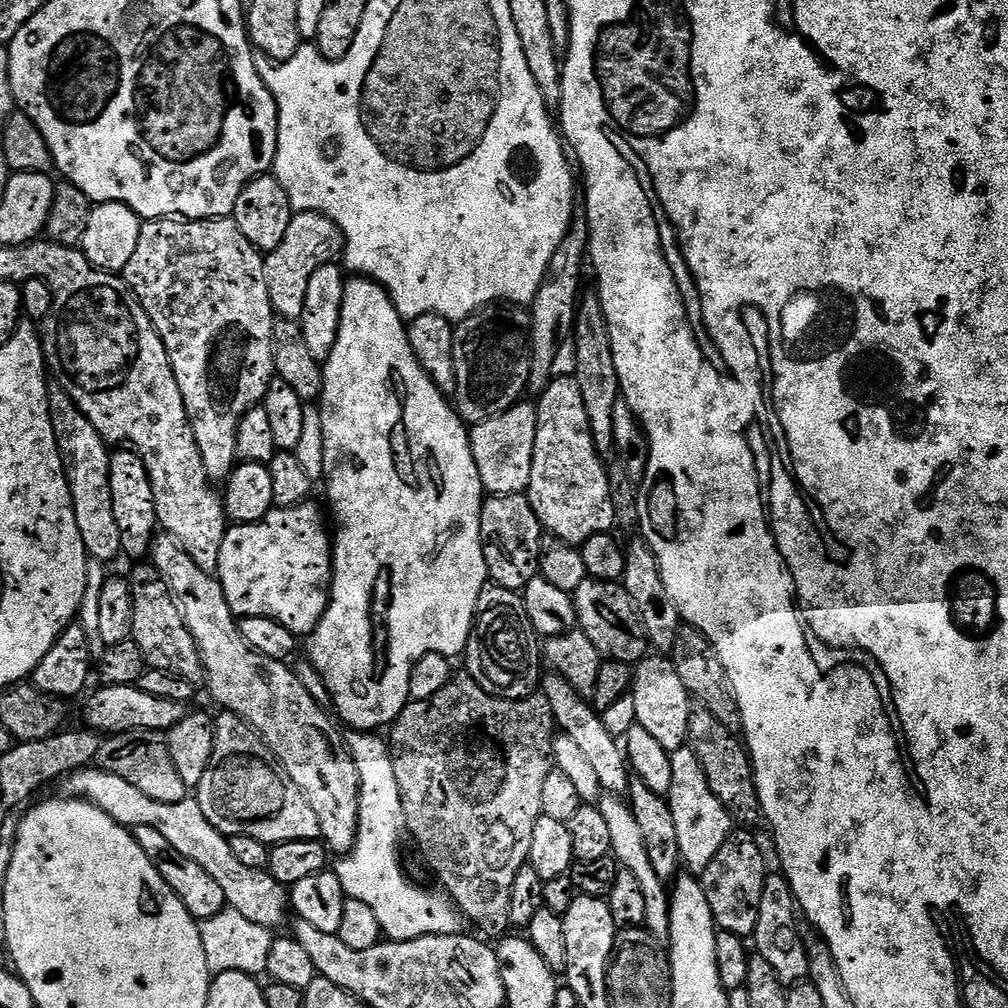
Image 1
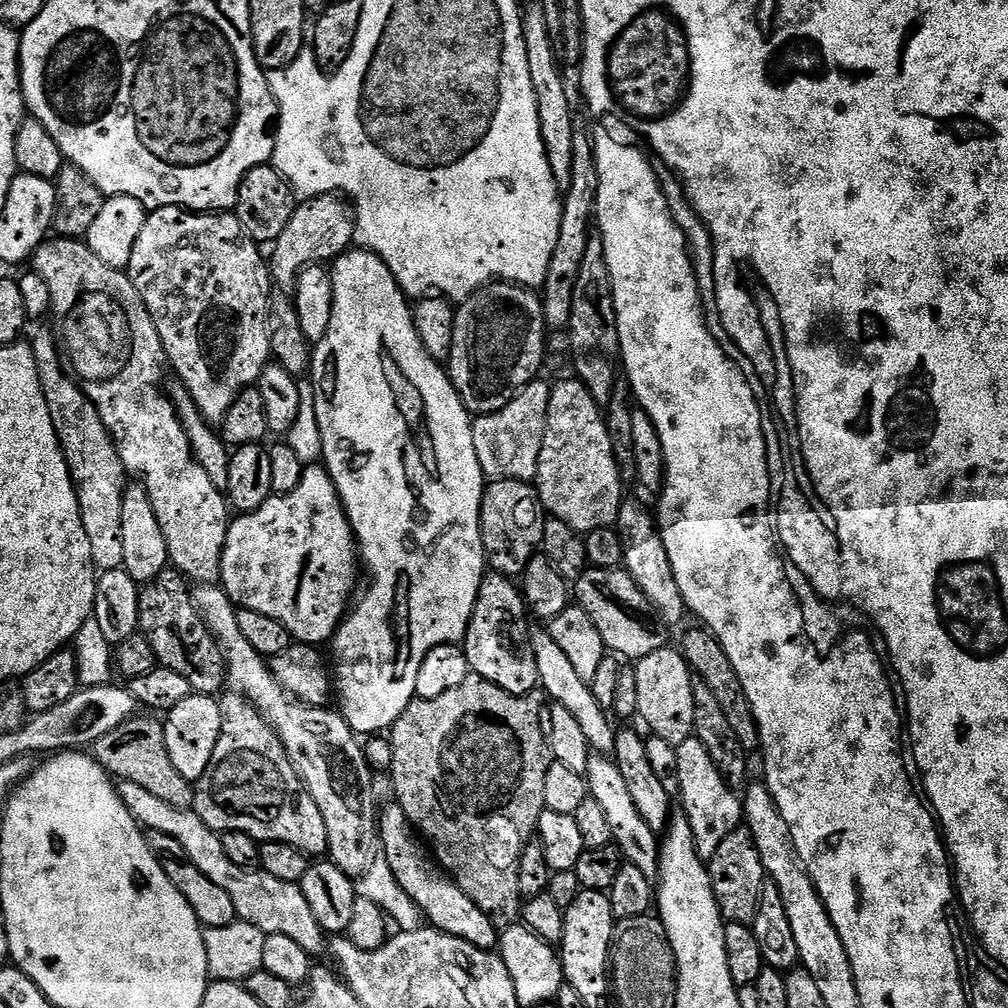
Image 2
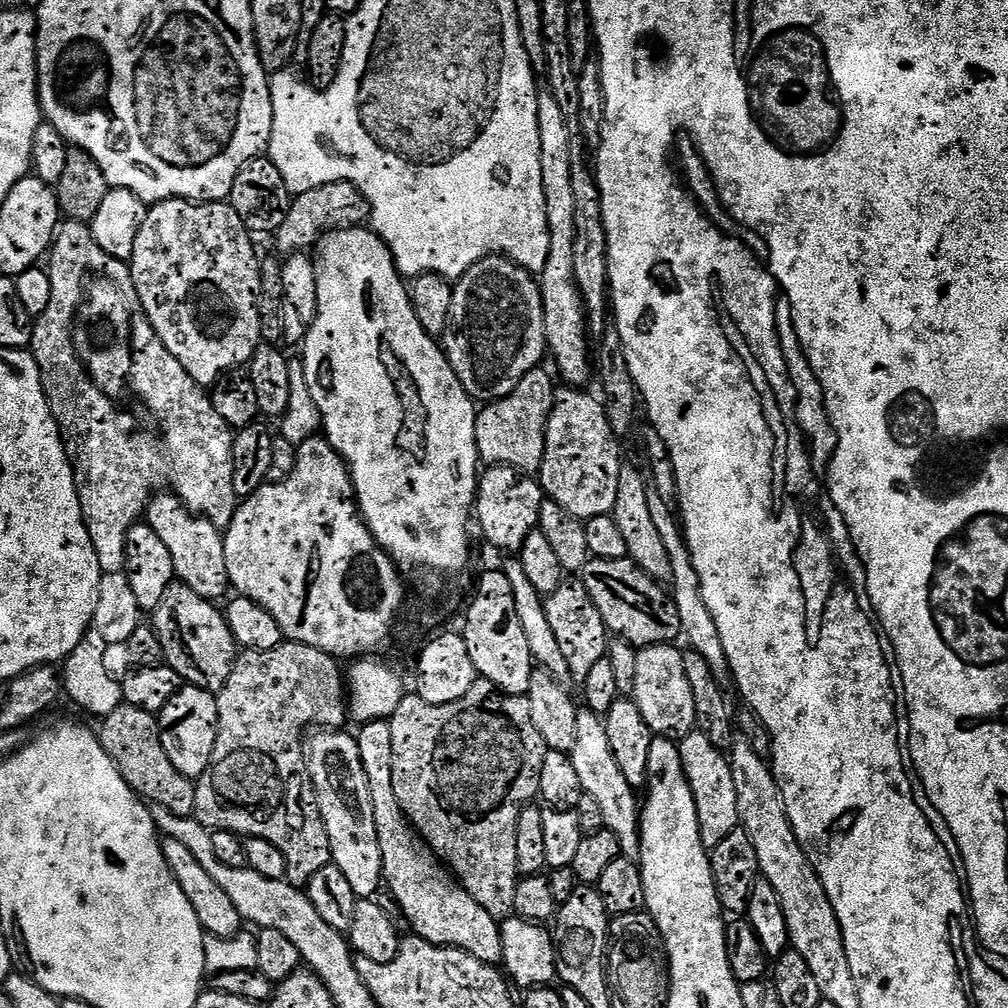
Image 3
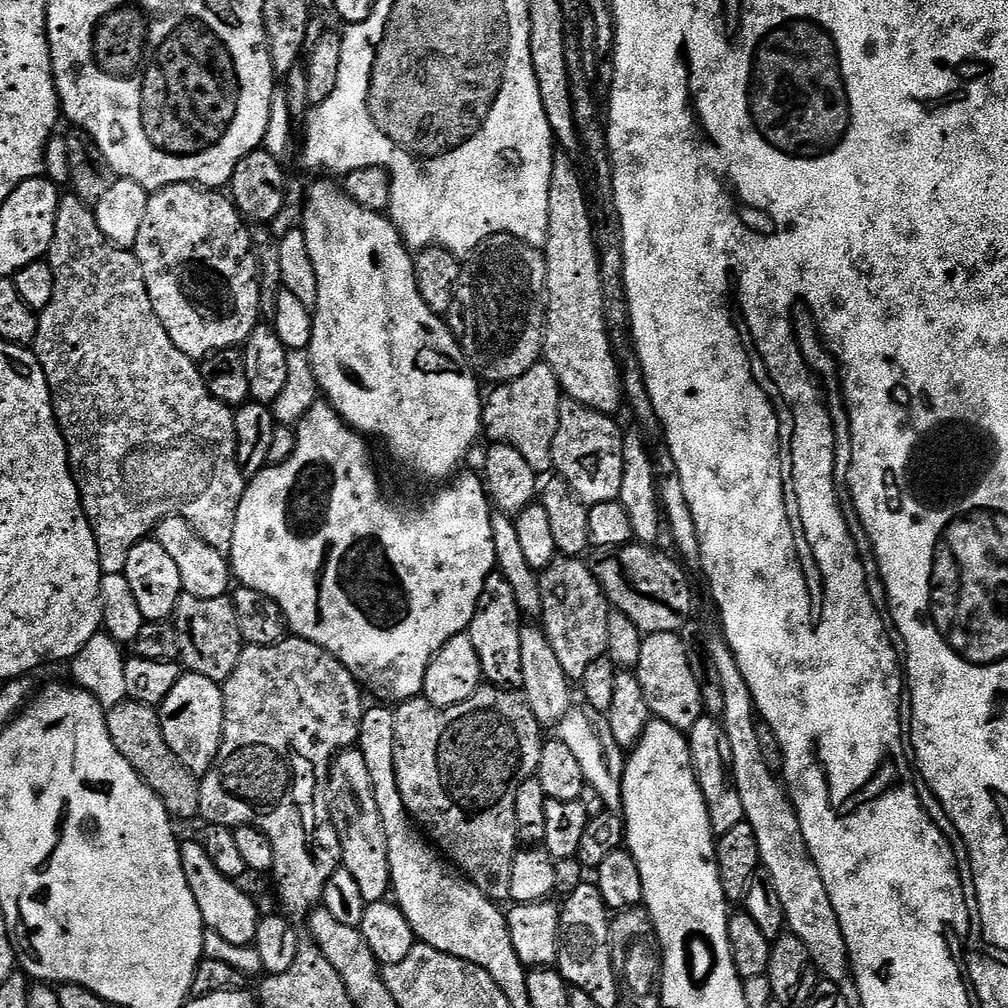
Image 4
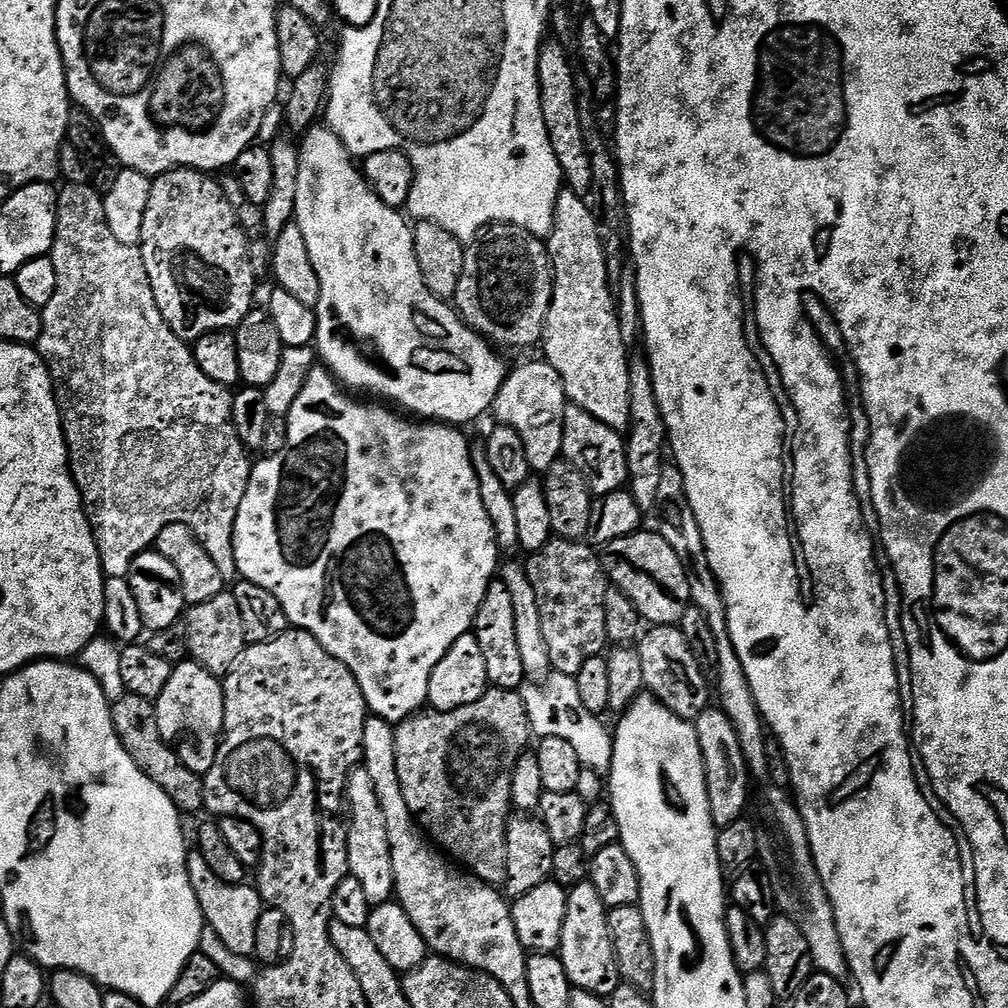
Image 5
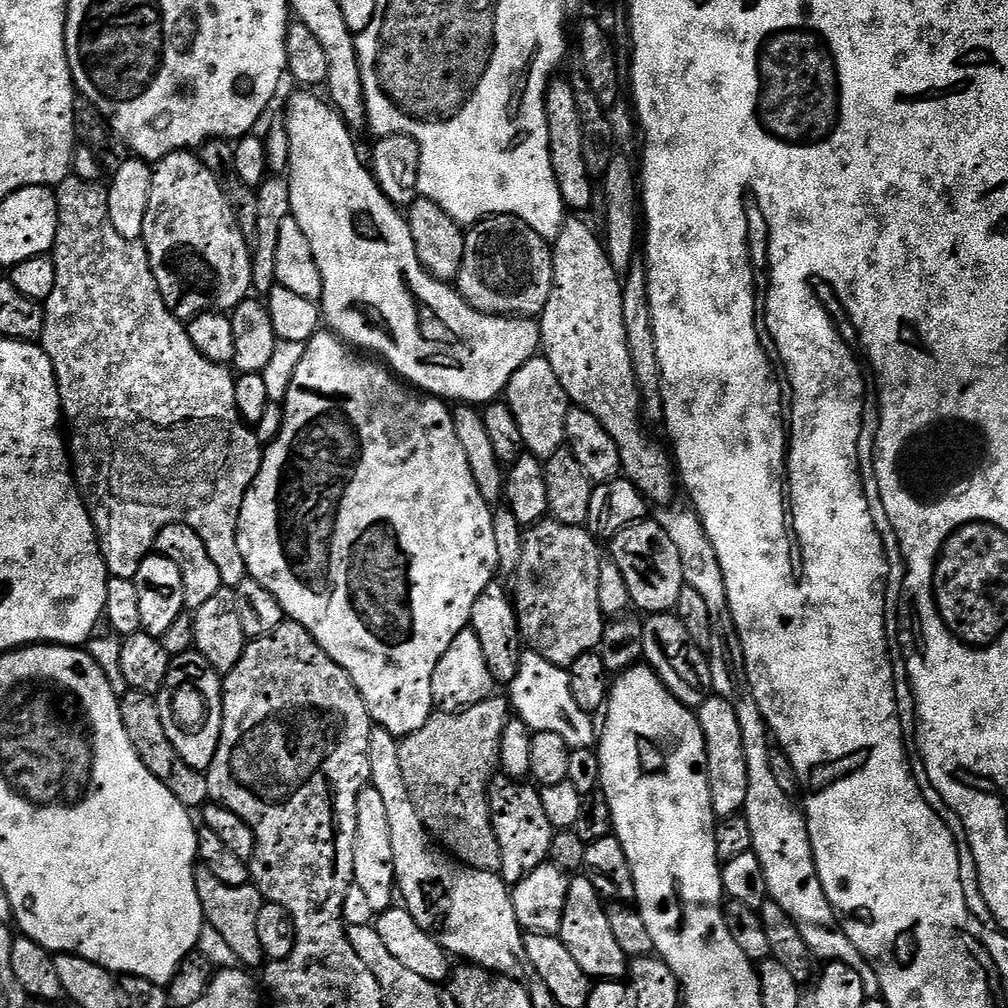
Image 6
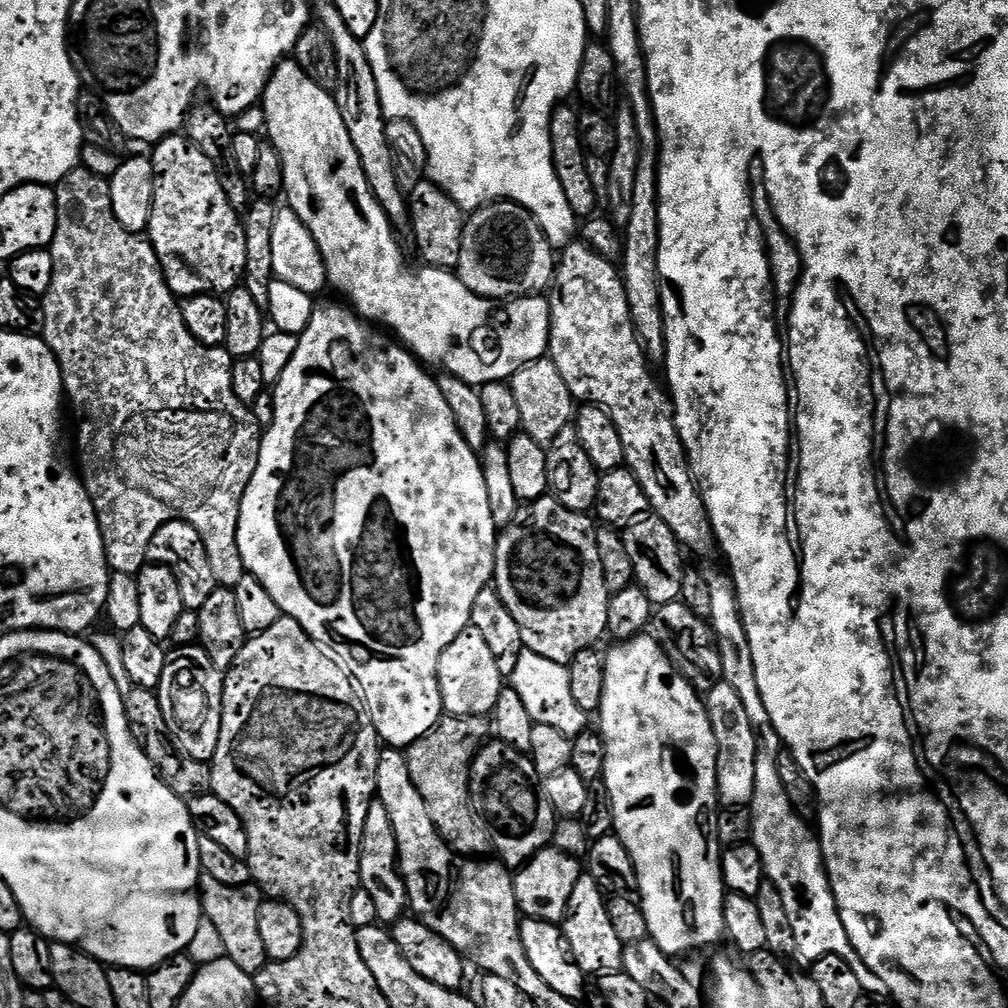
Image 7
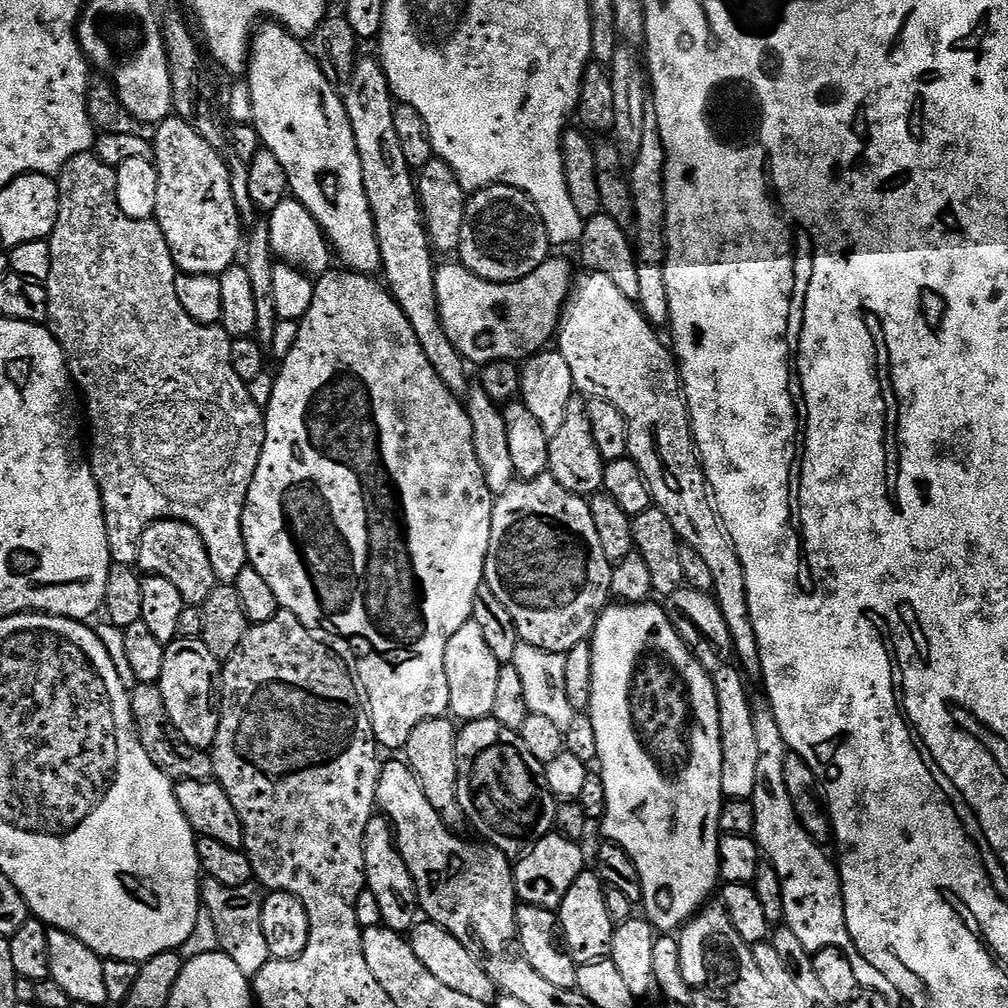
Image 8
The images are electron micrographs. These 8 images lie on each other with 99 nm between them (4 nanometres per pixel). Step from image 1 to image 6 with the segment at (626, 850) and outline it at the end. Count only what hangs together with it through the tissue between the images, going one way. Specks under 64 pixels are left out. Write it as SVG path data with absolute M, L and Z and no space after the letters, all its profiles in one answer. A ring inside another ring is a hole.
M528 650L521 655L518 674L510 685L510 708L533 732L549 732L566 738L568 747L590 748L598 740L598 724L578 702L574 702L574 690L570 690L567 671L554 662L542 658L538 653Z

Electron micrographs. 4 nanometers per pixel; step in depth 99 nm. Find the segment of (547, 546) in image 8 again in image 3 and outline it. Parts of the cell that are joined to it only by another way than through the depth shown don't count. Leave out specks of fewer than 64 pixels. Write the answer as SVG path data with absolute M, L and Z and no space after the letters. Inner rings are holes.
M568 578L545 599L544 609L566 658L568 676L576 682L583 682L590 669L608 655L610 633L606 622L602 622L602 614L598 614L598 606L594 606L594 598L590 598L586 586L579 579Z

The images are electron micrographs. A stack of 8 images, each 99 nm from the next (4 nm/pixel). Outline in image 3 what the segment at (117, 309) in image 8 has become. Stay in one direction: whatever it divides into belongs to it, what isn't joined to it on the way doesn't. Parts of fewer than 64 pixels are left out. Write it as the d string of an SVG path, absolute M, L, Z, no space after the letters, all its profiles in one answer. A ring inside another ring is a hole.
M65 219L57 228L56 239L52 241L52 247L47 253L46 271L50 278L50 303L46 306L46 310L42 310L40 316L35 317L30 351L40 371L48 405L54 414L57 426L60 427L64 448L68 451L68 460L72 464L72 473L76 479L86 530L90 534L90 542L94 542L101 573L118 572L123 569L124 544L128 541L128 531L147 513L149 502L161 490L171 490L190 511L203 516L214 527L221 530L228 529L238 507L232 461L234 429L226 423L222 414L218 414L218 410L214 410L211 395L202 385L194 382L194 378L190 378L190 374L182 370L182 362L178 362L178 358L174 358L174 354L166 350L162 338L158 338L147 316L140 314L132 321L130 388L148 403L149 410L156 415L156 420L164 431L161 440L148 432L135 432L132 429L131 418L116 409L117 401L92 381L91 376L84 371L84 363L76 354L74 325L78 320L82 289L86 281L93 274L103 273L107 279L116 284L128 286L132 282L131 267L125 261L115 260L113 256L106 254L106 250L102 250L96 239L92 237L92 229L88 224Z

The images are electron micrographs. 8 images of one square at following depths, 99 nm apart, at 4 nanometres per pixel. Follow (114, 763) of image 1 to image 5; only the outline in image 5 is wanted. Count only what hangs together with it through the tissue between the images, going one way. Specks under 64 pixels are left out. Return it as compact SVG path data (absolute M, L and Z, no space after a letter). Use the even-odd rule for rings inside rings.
M126 694L112 704L112 721L126 754L134 758L142 774L146 774L146 778L150 778L161 788L181 814L204 808L204 781L198 773L184 765L182 758L178 758L176 751L162 738L153 701Z

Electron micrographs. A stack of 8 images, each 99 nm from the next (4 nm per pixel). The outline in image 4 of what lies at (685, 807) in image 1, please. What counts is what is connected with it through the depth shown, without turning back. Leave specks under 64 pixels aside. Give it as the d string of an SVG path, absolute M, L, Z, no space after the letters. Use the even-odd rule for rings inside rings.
M707 714L700 716L698 722L694 722L694 726L687 729L686 735L690 746L690 754L692 755L692 765L696 771L696 781L702 790L706 810L710 814L712 835L719 838L722 834L726 834L726 830L731 830L732 827L745 823L742 798L738 798L738 786L734 782L734 770L732 769L732 759L730 758L730 738L726 738L723 723Z

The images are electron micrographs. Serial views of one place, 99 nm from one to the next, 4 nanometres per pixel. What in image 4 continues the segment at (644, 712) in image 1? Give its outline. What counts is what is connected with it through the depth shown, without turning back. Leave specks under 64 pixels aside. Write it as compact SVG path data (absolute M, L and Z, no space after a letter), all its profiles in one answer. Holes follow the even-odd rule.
M667 632L666 634L647 633L642 642L642 655L638 657L638 666L634 669L634 674L642 686L642 694L646 694L648 711L655 719L666 722L675 728L687 730L694 726L694 722L698 722L700 716L705 715L698 672L690 662L688 651L679 634L675 632Z

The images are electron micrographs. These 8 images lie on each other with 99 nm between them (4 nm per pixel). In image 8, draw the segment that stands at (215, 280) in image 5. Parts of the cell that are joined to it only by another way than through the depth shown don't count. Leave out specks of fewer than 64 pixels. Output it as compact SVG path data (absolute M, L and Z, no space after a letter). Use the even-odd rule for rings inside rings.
M175 114L155 125L154 132L154 163L158 174L158 202L154 217L156 225L162 230L162 234L166 234L166 246L170 246L172 260L180 272L219 276L237 263L242 252L242 241L246 236L240 211L234 202L232 179L225 157L221 149L210 146L210 142L206 142L206 138L202 138L202 134L194 130L194 126Z

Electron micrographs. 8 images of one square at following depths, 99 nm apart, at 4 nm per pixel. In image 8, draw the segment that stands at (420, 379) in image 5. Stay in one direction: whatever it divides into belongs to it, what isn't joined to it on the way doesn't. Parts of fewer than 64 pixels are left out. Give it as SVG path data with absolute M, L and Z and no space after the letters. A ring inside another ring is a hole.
M264 22L255 29L250 41L250 55L246 69L246 83L253 98L253 118L260 142L282 162L291 195L314 214L318 226L328 238L345 269L376 274L381 271L380 250L370 202L362 182L362 162L354 142L354 130L344 109L344 102L337 85L326 82L326 74L318 66L311 51L299 39L277 22ZM556 254L549 255L534 274L509 284L478 278L459 262L441 263L436 269L440 320L450 342L469 365L483 366L495 360L520 362L535 356L551 336L553 339L573 280L571 262Z

